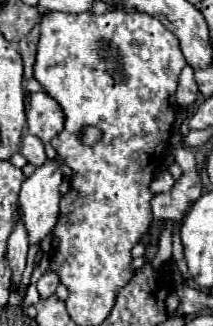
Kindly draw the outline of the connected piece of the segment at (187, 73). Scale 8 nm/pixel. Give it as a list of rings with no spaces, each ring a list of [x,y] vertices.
[[[185,67],[179,75],[179,87],[177,87],[177,103],[181,107],[187,107],[195,101],[197,97],[197,83],[193,77],[193,67]]]

